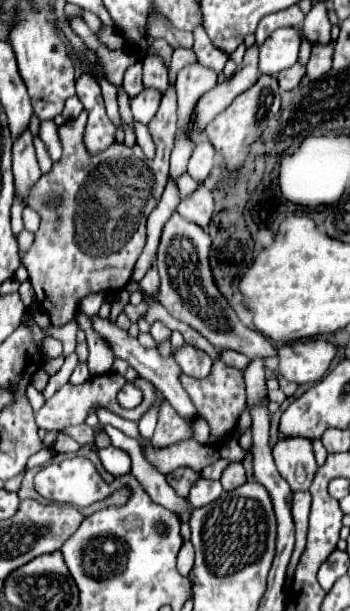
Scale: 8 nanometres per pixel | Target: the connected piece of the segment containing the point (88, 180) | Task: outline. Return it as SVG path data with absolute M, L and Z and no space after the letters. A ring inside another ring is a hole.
M166 89L162 95L162 103L154 121L150 121L150 135L156 145L154 159L140 159L140 153L128 157L126 143L110 145L102 153L90 155L84 147L84 127L86 127L86 110L76 119L66 121L58 127L58 137L62 145L62 157L52 165L48 173L44 173L28 193L28 207L32 207L40 215L40 227L34 233L32 247L22 255L22 265L28 269L30 283L36 291L36 299L40 307L48 313L52 325L60 327L74 319L80 301L98 291L120 291L130 281L132 269L146 245L146 219L152 209L158 205L162 191L168 179L168 159L176 139L176 93L174 89Z

